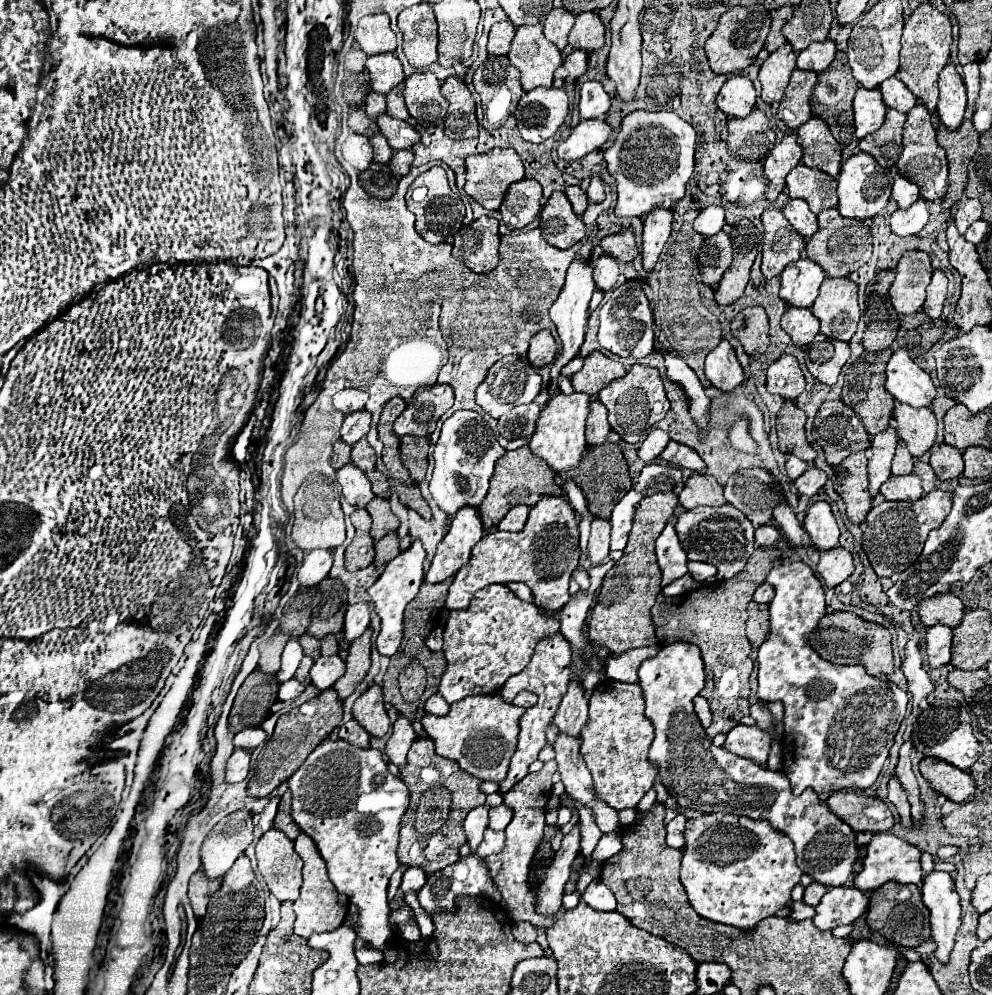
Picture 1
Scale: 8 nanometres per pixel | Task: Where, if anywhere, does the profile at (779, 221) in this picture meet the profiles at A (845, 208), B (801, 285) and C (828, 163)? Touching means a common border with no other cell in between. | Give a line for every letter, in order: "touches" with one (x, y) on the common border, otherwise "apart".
A: apart
B: touches (789, 263)
C: apart

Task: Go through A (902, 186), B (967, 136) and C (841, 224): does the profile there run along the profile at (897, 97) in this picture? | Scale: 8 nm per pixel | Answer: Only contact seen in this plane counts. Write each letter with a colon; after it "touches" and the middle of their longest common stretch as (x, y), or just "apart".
A: apart
B: apart
C: apart

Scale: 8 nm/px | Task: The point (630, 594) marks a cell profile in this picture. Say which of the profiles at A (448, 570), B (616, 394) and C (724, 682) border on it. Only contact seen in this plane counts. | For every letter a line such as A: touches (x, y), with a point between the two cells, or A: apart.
A: apart
B: apart
C: touches (652, 618)

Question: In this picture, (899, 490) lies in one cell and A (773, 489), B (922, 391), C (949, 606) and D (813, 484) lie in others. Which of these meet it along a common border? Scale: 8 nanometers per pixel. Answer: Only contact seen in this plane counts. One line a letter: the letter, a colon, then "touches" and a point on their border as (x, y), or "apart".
A: apart
B: apart
C: apart
D: apart

